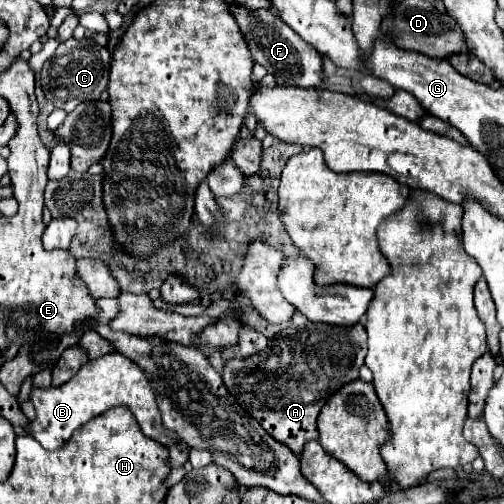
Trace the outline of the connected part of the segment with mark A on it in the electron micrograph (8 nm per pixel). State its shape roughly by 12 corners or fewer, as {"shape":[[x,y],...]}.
{"shape":[[288,325],[224,385],[294,455],[366,329]]}

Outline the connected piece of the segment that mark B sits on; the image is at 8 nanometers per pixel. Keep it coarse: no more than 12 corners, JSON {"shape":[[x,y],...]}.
{"shape":[[120,353],[62,387],[32,389],[28,433],[44,449],[112,407],[182,467],[188,445],[162,427],[148,375]]}

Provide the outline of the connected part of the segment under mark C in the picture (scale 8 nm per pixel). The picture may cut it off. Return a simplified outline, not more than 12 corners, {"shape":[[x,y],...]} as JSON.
{"shape":[[88,39],[60,43],[40,83],[70,113],[108,85],[110,51]]}

